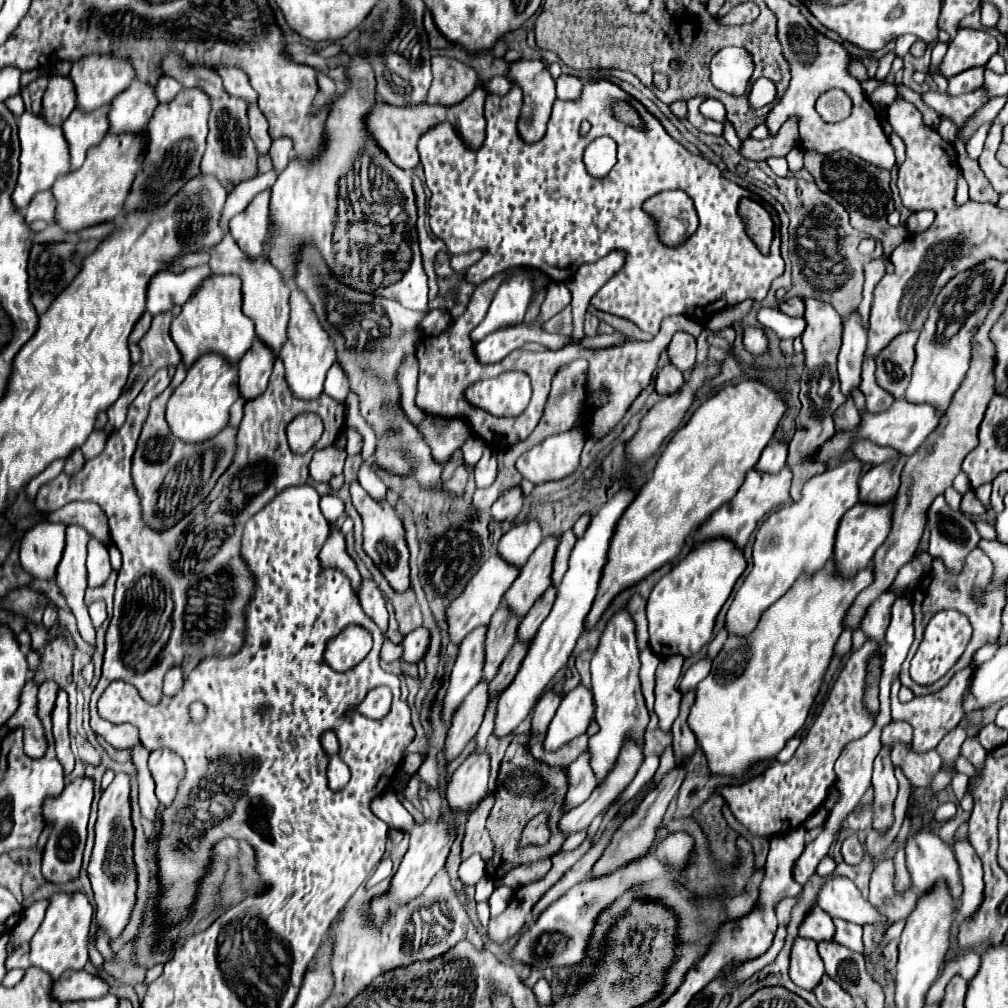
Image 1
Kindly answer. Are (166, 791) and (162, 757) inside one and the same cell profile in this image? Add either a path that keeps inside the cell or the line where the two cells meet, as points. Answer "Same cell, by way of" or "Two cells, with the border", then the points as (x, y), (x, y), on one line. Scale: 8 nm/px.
Same cell, by way of (162, 774)

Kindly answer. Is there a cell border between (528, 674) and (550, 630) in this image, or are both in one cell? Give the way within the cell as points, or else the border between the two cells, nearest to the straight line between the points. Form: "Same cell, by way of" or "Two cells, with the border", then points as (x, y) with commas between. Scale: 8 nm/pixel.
Same cell, by way of (537, 652)

